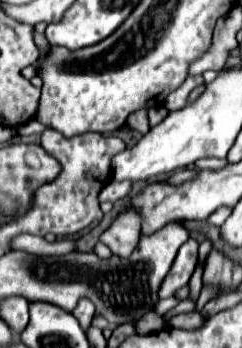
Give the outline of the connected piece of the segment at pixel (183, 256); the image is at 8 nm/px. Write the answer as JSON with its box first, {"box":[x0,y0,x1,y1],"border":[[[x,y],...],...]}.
{"box":[160,238,198,298],"border":[[[190,238],[188,242],[182,244],[182,248],[178,250],[178,256],[166,276],[166,280],[162,280],[162,290],[160,290],[160,298],[168,298],[172,296],[178,288],[182,288],[184,284],[188,284],[194,266],[198,260],[198,242],[194,238]]]}

